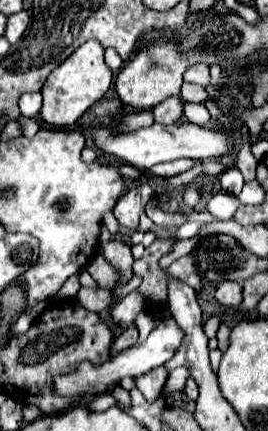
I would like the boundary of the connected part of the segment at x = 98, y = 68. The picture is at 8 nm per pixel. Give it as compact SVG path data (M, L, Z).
M95 40L81 44L63 64L59 64L49 76L41 90L43 94L43 108L39 112L41 120L53 128L69 128L73 126L87 108L91 108L97 100L105 96L113 80L111 70L103 60L103 46Z

